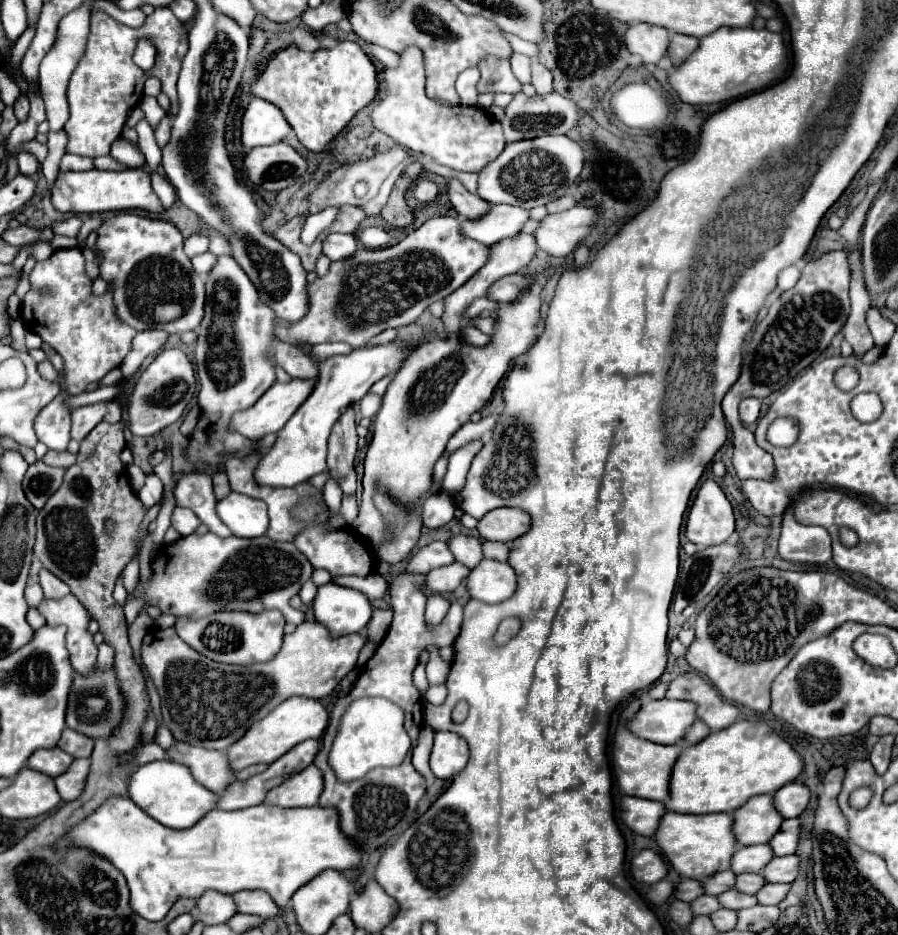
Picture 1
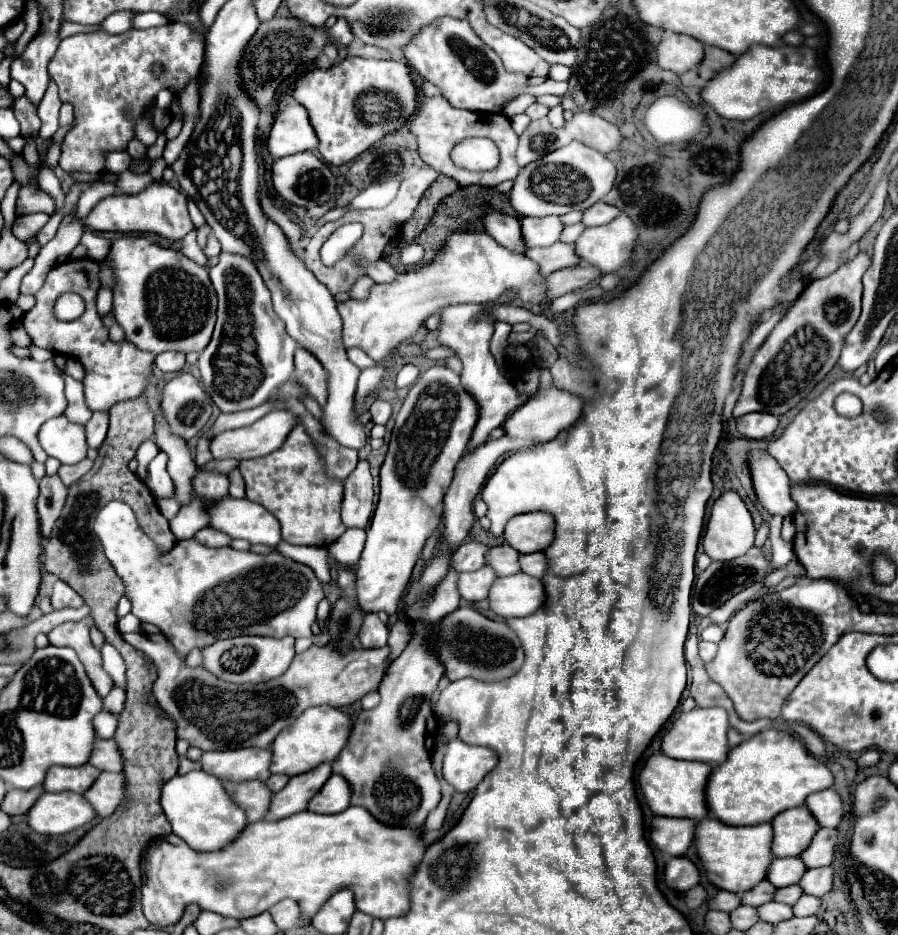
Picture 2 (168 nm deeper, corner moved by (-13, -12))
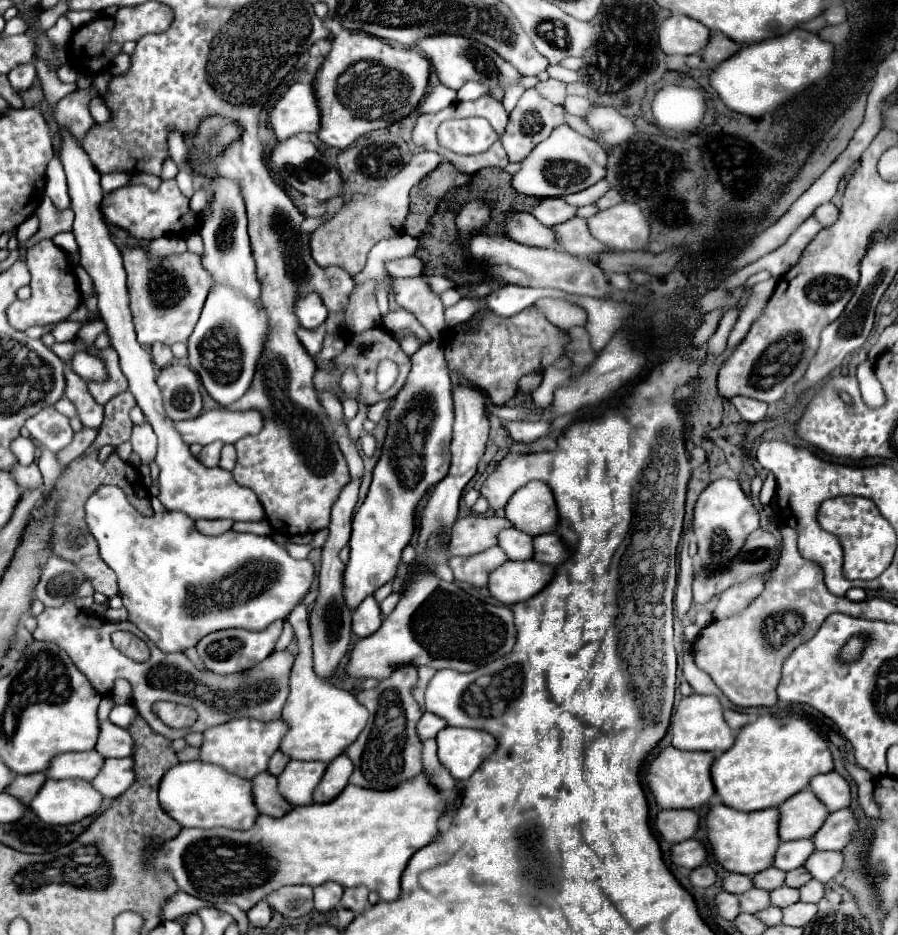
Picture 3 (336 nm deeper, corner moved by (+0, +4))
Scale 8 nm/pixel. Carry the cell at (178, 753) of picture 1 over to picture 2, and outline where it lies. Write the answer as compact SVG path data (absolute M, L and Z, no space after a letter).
M259 780L243 782L243 784L229 784L227 790L231 792L233 800L245 810L249 822L259 822L267 818L269 806L271 806L271 796L273 792Z

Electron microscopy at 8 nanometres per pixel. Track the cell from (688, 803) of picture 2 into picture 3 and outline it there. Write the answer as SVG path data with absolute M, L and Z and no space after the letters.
M666 746L658 752L654 760L644 766L644 782L652 792L660 808L690 808L696 810L706 806L714 796L714 786L710 778L710 764L714 762L712 752L684 752Z

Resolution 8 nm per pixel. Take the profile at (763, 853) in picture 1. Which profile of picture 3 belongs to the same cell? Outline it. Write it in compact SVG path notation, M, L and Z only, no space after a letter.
M810 840L780 841L772 864L784 872L794 870L794 868L802 866L812 852L814 852L814 848L810 848Z

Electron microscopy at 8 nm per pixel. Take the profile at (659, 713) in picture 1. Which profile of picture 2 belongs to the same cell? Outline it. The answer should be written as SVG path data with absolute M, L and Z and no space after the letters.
M693 708L691 712L681 712L669 726L663 736L663 752L679 760L697 760L707 764L723 764L727 760L729 742L727 742L729 720L723 708Z

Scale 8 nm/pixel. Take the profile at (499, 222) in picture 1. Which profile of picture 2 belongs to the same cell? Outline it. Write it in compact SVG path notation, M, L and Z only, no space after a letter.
M559 216L521 218L521 224L523 224L523 238L529 248L555 244L565 228L565 224L559 220Z

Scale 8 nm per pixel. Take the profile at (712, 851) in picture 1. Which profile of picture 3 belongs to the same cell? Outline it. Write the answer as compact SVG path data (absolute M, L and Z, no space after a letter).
M712 804L706 814L706 840L714 860L728 872L756 874L770 866L778 840L778 810L766 808L758 812L738 812L724 804Z

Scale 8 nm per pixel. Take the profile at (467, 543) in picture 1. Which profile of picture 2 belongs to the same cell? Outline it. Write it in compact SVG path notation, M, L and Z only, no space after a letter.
M501 544L501 546L495 546L491 552L489 552L489 560L487 564L499 574L499 576L507 576L507 574L517 574L521 572L519 568L519 556L521 552L511 548L509 544Z

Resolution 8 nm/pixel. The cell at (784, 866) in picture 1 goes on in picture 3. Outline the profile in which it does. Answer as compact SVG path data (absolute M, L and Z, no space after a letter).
M814 852L804 862L804 868L812 874L814 880L828 882L842 868L842 854L840 852Z

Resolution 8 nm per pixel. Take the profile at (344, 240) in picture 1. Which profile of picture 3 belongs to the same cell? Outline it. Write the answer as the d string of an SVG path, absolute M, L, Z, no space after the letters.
M416 256L388 260L386 272L392 276L420 276L422 274L422 260Z

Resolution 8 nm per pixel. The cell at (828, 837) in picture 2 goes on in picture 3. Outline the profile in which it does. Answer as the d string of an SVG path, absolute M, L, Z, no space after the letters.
M844 808L832 812L810 840L816 850L842 850L848 844L854 830L856 818L848 808Z

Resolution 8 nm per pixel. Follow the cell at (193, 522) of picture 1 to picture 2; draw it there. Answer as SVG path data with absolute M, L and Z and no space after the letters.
M207 526L207 528L199 530L199 532L195 534L195 538L197 538L201 544L205 544L205 546L213 546L213 548L229 546L229 544L231 544L231 536L227 536L227 534L223 534L223 532L219 532L219 530L211 528L211 526Z

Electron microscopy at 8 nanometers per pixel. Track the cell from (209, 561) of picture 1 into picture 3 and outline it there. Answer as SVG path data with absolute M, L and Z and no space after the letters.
M100 486L88 500L86 500L86 524L90 534L96 538L100 546L102 560L116 572L118 576L118 588L120 598L124 602L124 608L128 610L128 620L134 622L162 652L184 652L190 646L196 646L198 640L210 632L224 630L224 628L250 628L250 630L262 630L268 628L276 620L286 620L288 614L302 602L302 598L308 594L312 580L314 580L314 566L310 560L296 560L292 558L282 546L278 546L270 536L256 536L256 534L242 534L242 532L224 532L220 536L206 536L194 530L194 520L182 512L164 512L154 514L150 518L142 516L130 502L126 500L124 492L118 486Z

